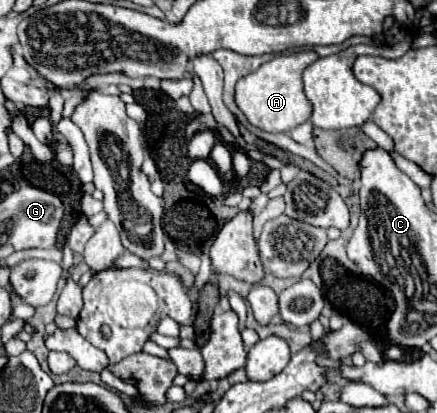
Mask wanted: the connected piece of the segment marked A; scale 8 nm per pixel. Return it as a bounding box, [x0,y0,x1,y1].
[236,50,316,132]

